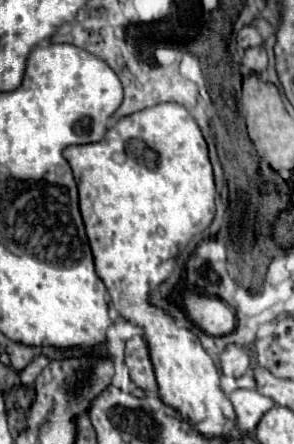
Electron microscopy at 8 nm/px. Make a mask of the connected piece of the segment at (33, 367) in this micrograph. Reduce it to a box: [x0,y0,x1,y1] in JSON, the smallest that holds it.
[21,356,49,384]

